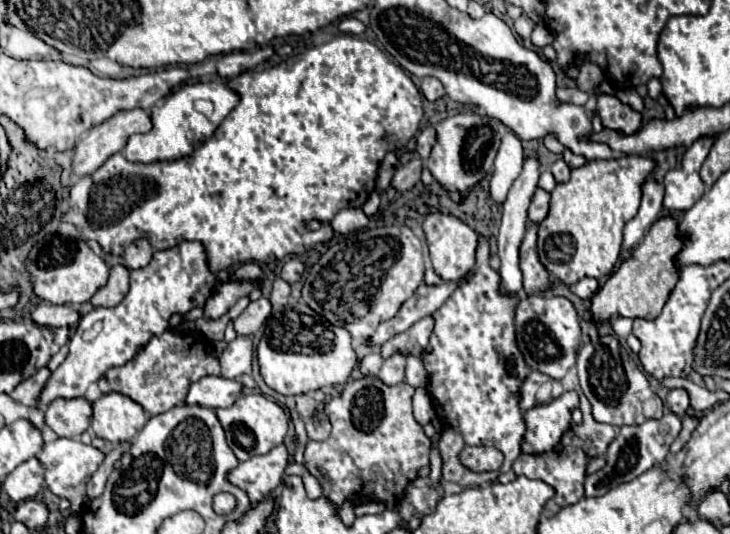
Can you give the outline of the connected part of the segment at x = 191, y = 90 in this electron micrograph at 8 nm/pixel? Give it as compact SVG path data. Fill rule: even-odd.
M197 82L197 84L185 84L177 92L169 94L163 100L163 106L151 108L151 120L153 128L145 134L133 134L123 150L125 158L129 162L139 164L151 164L151 162L163 162L163 160L177 160L191 156L193 150L209 140L221 120L237 106L239 96L229 90L223 82Z

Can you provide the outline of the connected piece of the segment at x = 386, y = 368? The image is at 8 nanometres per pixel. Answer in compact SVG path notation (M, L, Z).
M395 354L395 356L387 358L383 362L377 378L381 378L381 382L385 382L387 386L395 386L395 384L403 382L405 380L405 356Z

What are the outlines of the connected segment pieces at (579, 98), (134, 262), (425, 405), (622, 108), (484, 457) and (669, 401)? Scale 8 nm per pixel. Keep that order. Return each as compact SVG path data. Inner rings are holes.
M557 88L557 100L559 102L569 102L569 104L585 104L589 98L587 92L579 88Z
M139 238L135 242L131 242L125 252L123 252L123 258L125 258L125 266L129 270L133 268L143 268L151 262L151 256L153 256L153 248L151 244L145 240L145 238Z
M415 388L415 394L413 394L413 412L415 412L415 418L417 418L419 424L427 424L435 416L433 400L431 400L427 388Z
M599 94L597 114L605 128L617 130L621 134L633 134L641 128L641 114L635 112L631 106L623 104L617 96Z
M465 448L459 458L461 464L473 472L497 470L503 464L503 454L495 448Z
M669 390L665 398L665 406L675 412L677 416L683 416L689 408L689 394L685 390Z

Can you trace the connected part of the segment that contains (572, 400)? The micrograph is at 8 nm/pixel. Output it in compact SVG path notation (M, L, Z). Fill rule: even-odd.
M567 390L545 406L535 406L525 412L527 432L523 438L523 452L543 454L553 450L561 436L571 426L571 412L579 408L579 392Z

